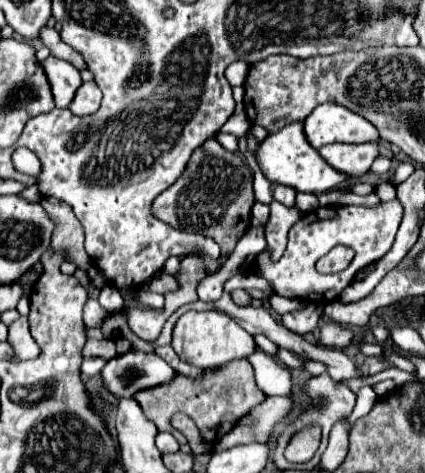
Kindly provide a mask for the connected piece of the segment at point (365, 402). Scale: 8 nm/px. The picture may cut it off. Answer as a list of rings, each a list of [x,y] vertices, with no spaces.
[[[361,387],[361,389],[359,389],[359,401],[357,401],[353,413],[347,417],[351,428],[353,427],[357,417],[363,417],[363,415],[367,415],[367,413],[373,409],[375,399],[377,399],[377,395],[373,393],[371,387]]]

